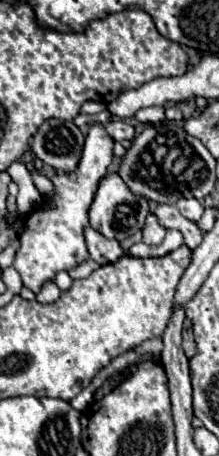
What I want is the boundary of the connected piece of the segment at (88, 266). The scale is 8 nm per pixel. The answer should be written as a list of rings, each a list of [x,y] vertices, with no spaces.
[[[88,259],[78,267],[69,271],[68,273],[72,279],[84,279],[90,276],[92,271],[95,271],[96,269],[98,269],[98,267],[100,267],[100,265],[98,265],[92,259]]]

